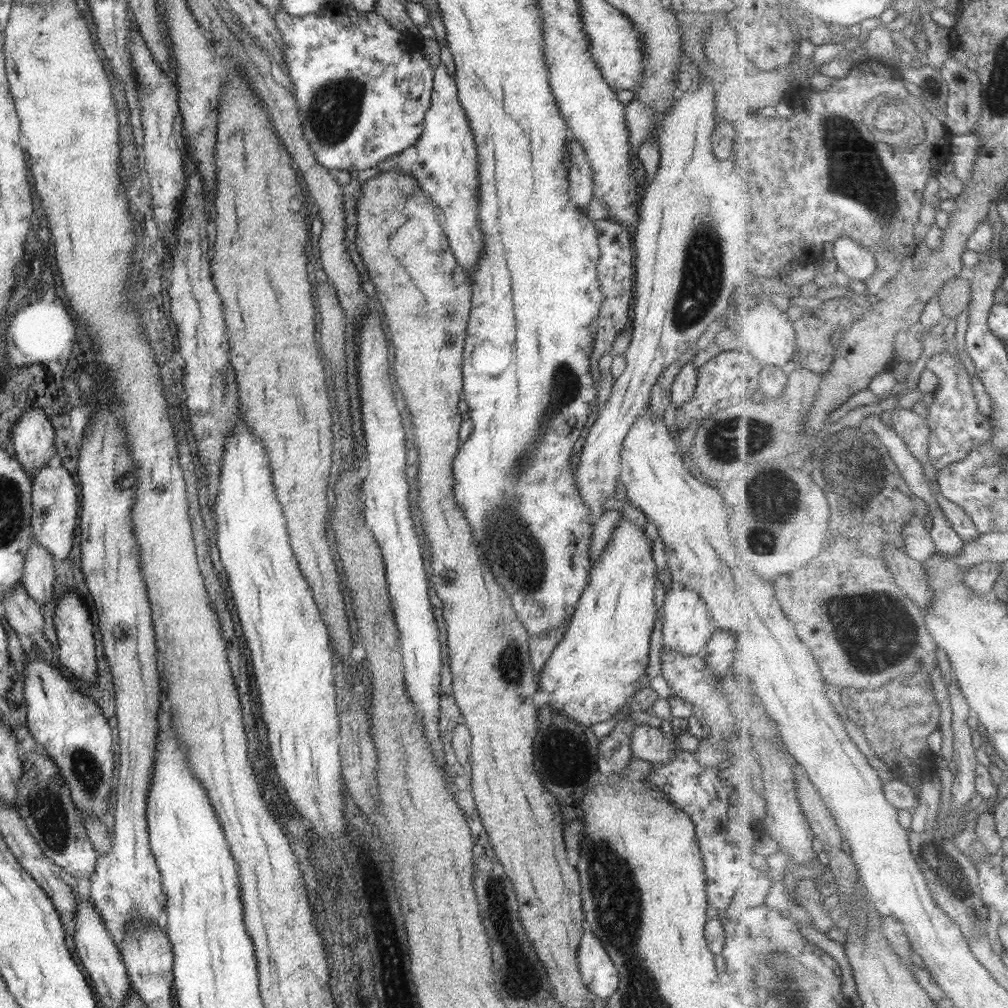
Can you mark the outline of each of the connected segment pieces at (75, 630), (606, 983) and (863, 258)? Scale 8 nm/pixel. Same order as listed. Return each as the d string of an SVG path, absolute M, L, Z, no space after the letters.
M74 592L64 593L58 601L54 616L54 626L58 636L58 652L60 664L66 667L72 674L86 682L94 685L96 683L97 659L95 652L95 642L93 634L93 624L88 612L88 607L83 603L79 594Z
M592 931L582 933L578 946L578 970L595 998L607 999L619 987L619 970Z
M844 236L835 244L833 259L851 279L868 280L878 270L877 256L860 242Z

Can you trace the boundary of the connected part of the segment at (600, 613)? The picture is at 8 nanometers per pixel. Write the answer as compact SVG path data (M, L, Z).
M624 512L619 514L619 521L613 528L608 542L604 545L601 553L597 556L597 559L593 562L591 569L589 570L588 583L585 589L582 591L580 600L577 602L574 614L567 622L567 629L563 635L560 643L556 645L552 655L546 661L546 665L542 667L542 673L540 674L540 680L537 684L537 690L548 694L550 702L548 706L552 712L561 714L564 717L572 718L581 726L590 728L597 723L606 722L612 718L617 718L620 709L626 705L626 702L632 695L638 691L638 685L640 685L640 679L644 677L644 671L649 664L649 649L650 638L652 630L654 630L654 622L656 622L656 606L654 605L654 590L656 590L657 572L658 566L652 558L652 545L653 542L645 534L645 528L640 525L634 524L628 517L624 516Z

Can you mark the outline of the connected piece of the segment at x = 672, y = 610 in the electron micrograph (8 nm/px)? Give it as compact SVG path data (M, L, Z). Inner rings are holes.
M672 581L661 608L663 649L678 652L684 656L699 655L700 650L706 647L712 638L712 633L717 629L717 624L710 618L708 606L704 599L700 598L697 592L689 589L685 584Z

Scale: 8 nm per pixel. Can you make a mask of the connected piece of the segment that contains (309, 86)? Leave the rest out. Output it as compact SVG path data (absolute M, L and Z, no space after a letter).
M346 5L346 8L340 6L340 10L338 10L338 8L326 8L326 10L322 10L322 14L310 13L304 16L294 16L280 11L273 17L282 35L282 52L284 52L284 62L286 66L284 71L294 83L297 94L296 98L298 98L298 104L302 111L300 118L303 120L301 123L303 124L304 134L308 139L311 149L314 151L314 156L316 156L318 164L324 166L324 168L328 168L328 170L331 170L333 173L344 170L349 173L352 171L368 170L375 168L389 156L392 157L416 144L424 128L423 120L426 111L430 108L435 68L422 51L418 50L418 48L414 48L414 46L408 46L406 35L396 30L375 10L365 13L356 10L352 5Z

